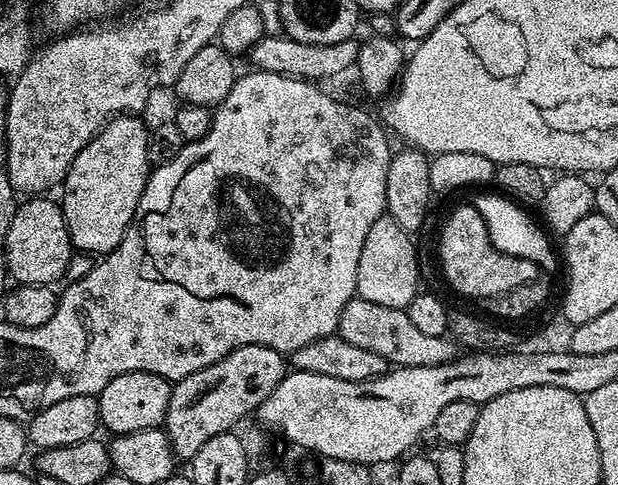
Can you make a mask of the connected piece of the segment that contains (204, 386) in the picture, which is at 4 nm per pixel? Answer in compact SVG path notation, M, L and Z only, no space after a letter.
M242 346L233 352L229 352L221 360L201 368L201 372L193 372L193 376L185 376L181 381L174 383L169 396L169 408L165 419L165 429L176 459L190 460L201 452L201 444L205 440L213 440L213 436L225 434L236 429L235 425L246 416L247 413L258 411L261 403L281 384L285 373L284 355L268 346Z

